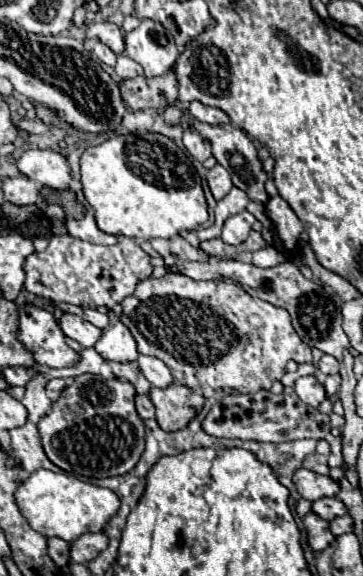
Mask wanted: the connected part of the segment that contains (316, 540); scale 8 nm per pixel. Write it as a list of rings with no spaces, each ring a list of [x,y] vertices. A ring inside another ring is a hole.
[[[310,512],[304,516],[304,526],[308,530],[308,542],[310,542],[310,548],[320,552],[324,550],[326,546],[330,546],[330,542],[334,542],[334,534],[330,534],[330,522],[318,518],[318,514]]]

